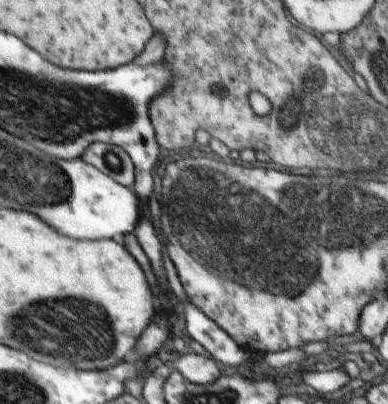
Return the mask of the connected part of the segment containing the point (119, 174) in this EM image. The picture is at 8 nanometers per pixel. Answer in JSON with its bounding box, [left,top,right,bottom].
[84,143,137,187]

